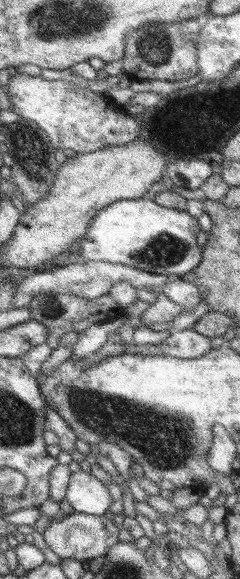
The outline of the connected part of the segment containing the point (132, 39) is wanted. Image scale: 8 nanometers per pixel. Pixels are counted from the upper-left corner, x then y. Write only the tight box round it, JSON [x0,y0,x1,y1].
[122,19,202,81]

